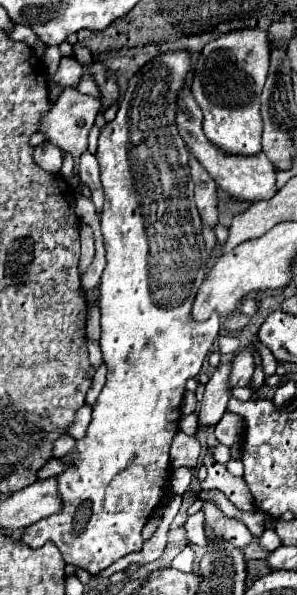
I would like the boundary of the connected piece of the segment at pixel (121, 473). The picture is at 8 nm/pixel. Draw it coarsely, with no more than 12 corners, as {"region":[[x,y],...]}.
{"region":[[177,97],[99,133],[101,353],[63,511],[23,533],[99,575],[141,551],[185,381],[220,331]]}

